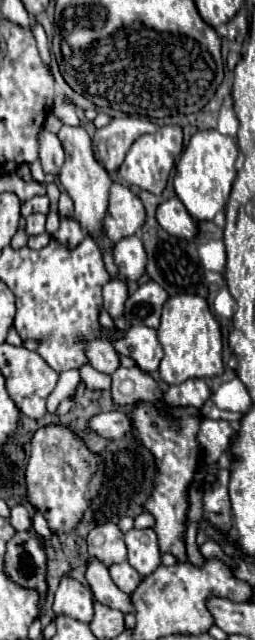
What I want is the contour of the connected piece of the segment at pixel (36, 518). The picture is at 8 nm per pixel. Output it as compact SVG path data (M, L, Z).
M35 511L33 517L31 517L31 523L33 523L33 529L45 539L45 543L51 545L51 535L53 535L53 533L51 533L51 529L47 527L47 519L45 519L39 511Z

